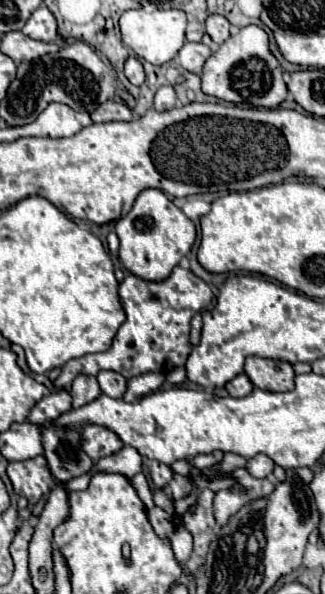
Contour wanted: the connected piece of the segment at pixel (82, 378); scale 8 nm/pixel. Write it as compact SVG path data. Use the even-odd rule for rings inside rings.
M79 374L79 376L73 380L71 396L73 396L73 408L81 408L81 406L93 402L95 398L99 398L99 396L101 396L101 388L99 388L99 384L97 384L97 378L95 378L95 376Z

